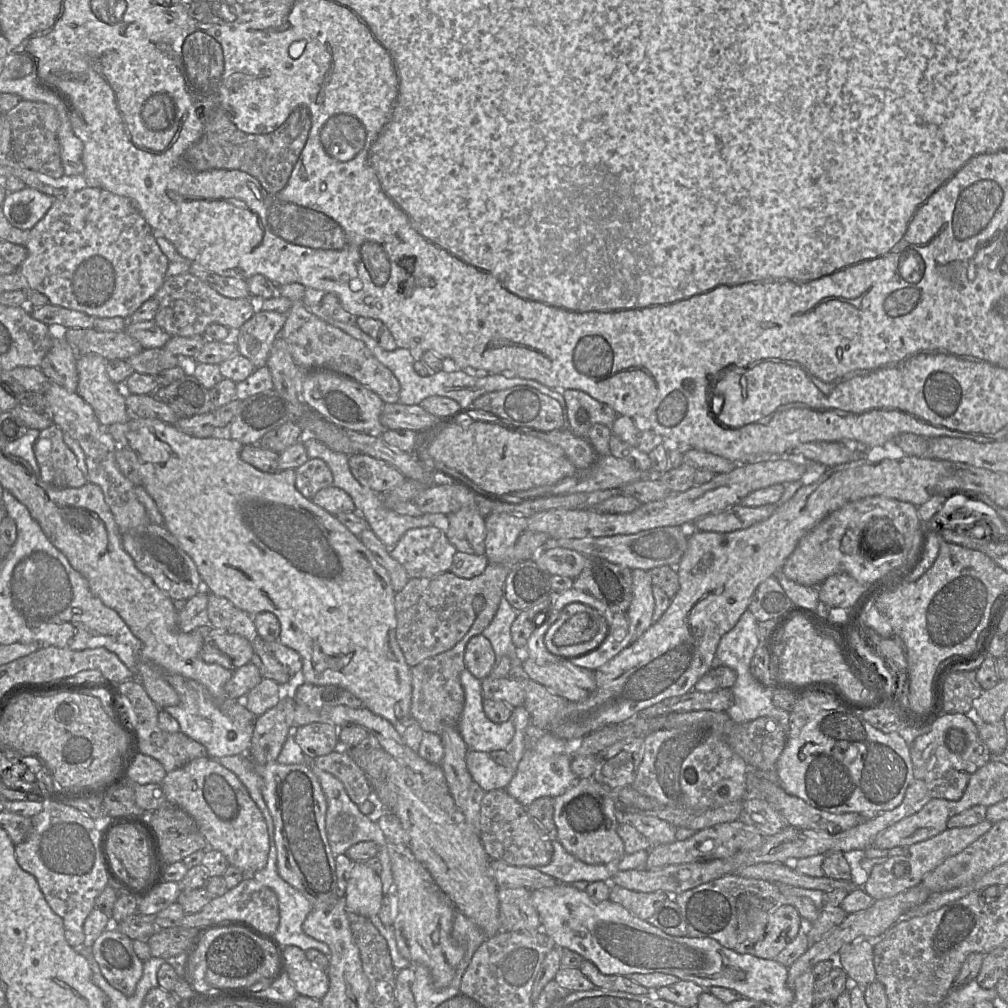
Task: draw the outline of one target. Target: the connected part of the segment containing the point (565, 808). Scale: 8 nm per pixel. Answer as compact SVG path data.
M592 777L582 778L554 798L553 819L557 840L568 853L586 864L615 865L626 855L623 840L617 833L619 822L610 789Z

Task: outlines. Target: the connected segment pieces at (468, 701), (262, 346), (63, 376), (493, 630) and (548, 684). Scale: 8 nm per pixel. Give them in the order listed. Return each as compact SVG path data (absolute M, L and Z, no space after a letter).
M467 668L461 672L460 682L464 690L465 701L457 727L468 750L488 753L493 750L506 750L507 745L515 734L515 727L512 719L510 718L503 723L494 723L486 716L483 709L481 680L477 679Z
M257 309L236 331L238 354L249 359L255 369L265 366L286 319L287 314Z
M53 337L53 344L43 358L39 369L51 382L76 392L78 373L76 367L78 354L64 337Z
M503 596L492 622L482 632L482 635L489 639L496 657L519 657L521 653L513 644L511 635L511 625L516 619L518 612Z
M523 653L522 666L531 680L571 702L587 698L597 686L595 671L575 666L569 660L539 665Z

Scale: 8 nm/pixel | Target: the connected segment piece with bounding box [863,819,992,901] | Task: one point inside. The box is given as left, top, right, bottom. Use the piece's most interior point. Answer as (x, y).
(897, 874)

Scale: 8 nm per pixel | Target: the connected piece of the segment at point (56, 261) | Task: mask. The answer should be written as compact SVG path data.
M85 187L75 193L54 198L51 208L30 230L30 238L26 244L26 249L27 257L17 270L26 279L30 291L44 294L53 305L80 311L96 318L121 317L128 319L145 301L156 294L167 278L169 261L157 244L155 231L130 199L102 188Z

